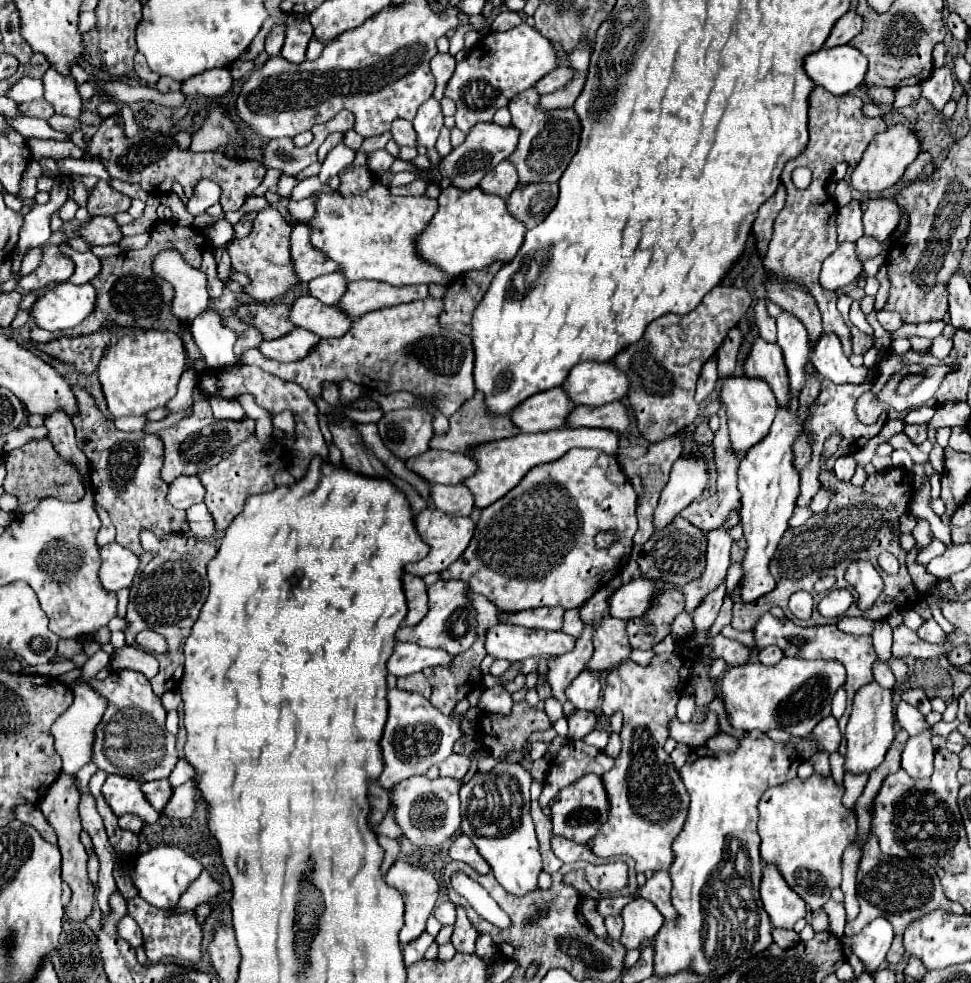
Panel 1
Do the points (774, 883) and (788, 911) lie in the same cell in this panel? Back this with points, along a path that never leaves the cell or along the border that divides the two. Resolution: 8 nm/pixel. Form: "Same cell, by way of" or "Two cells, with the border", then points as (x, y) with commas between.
Same cell, by way of (785, 911)

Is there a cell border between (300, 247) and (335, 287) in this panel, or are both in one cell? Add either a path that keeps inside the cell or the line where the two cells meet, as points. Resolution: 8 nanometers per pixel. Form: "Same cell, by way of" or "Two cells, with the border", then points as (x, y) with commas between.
Two cells, with the border (308, 284), (315, 277), (339, 271)

